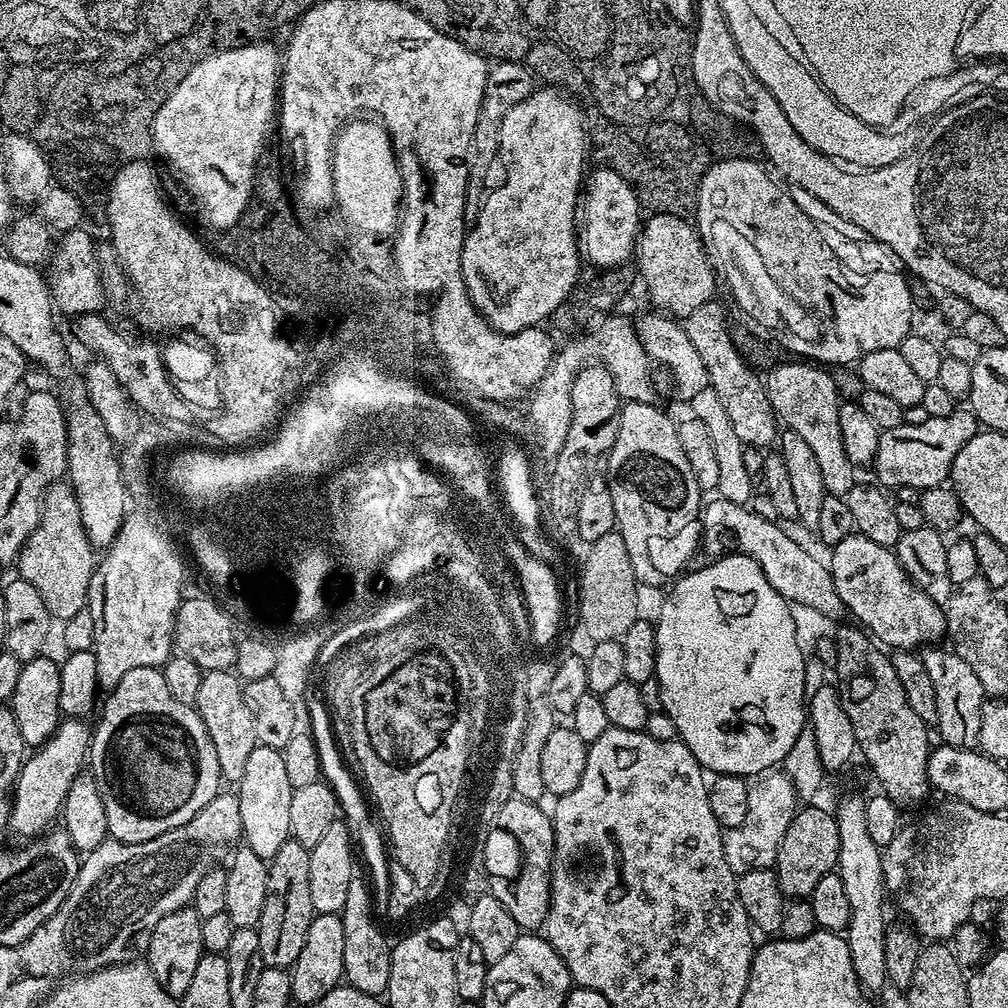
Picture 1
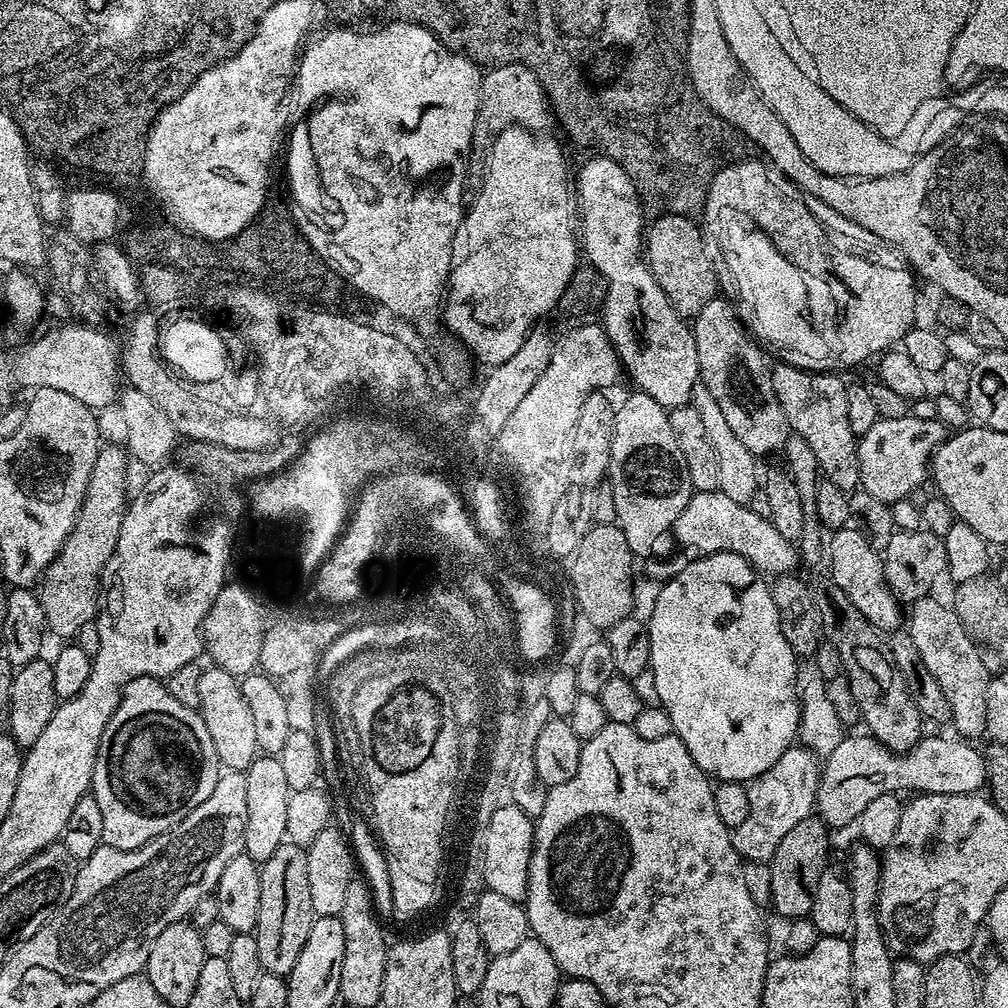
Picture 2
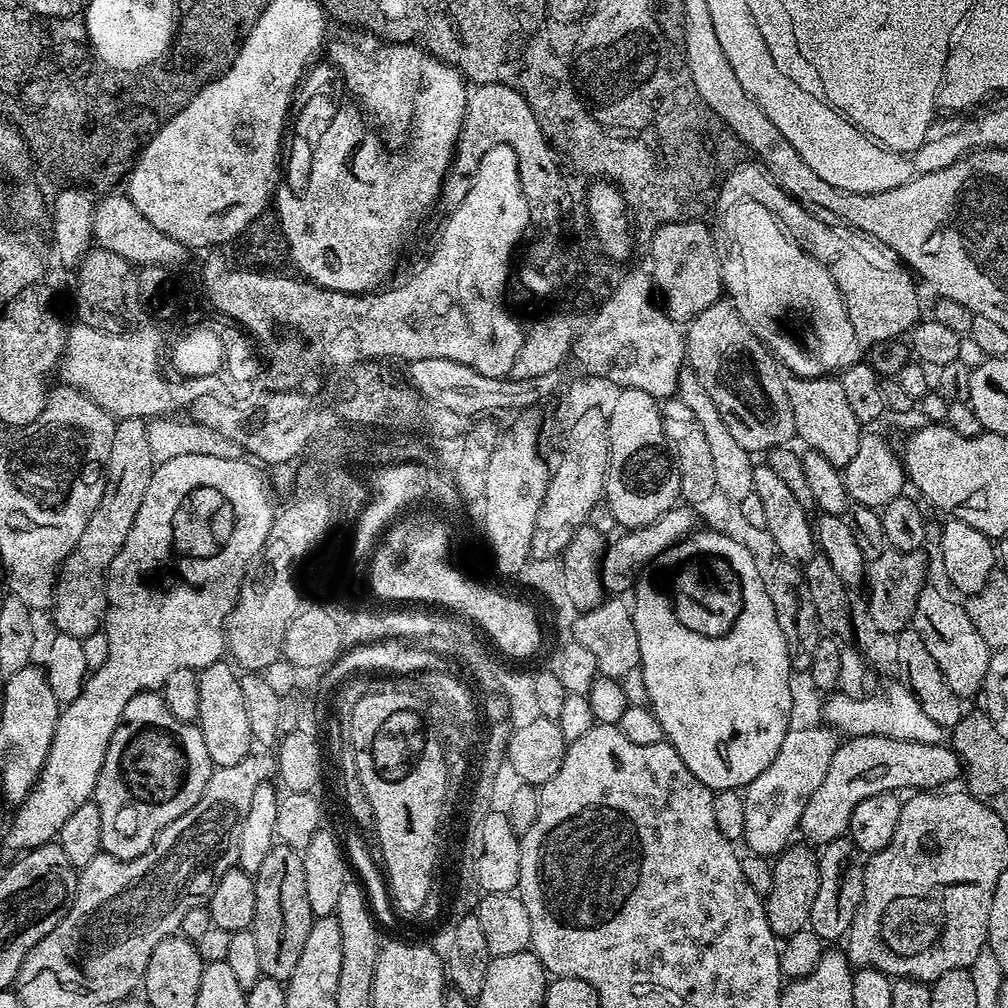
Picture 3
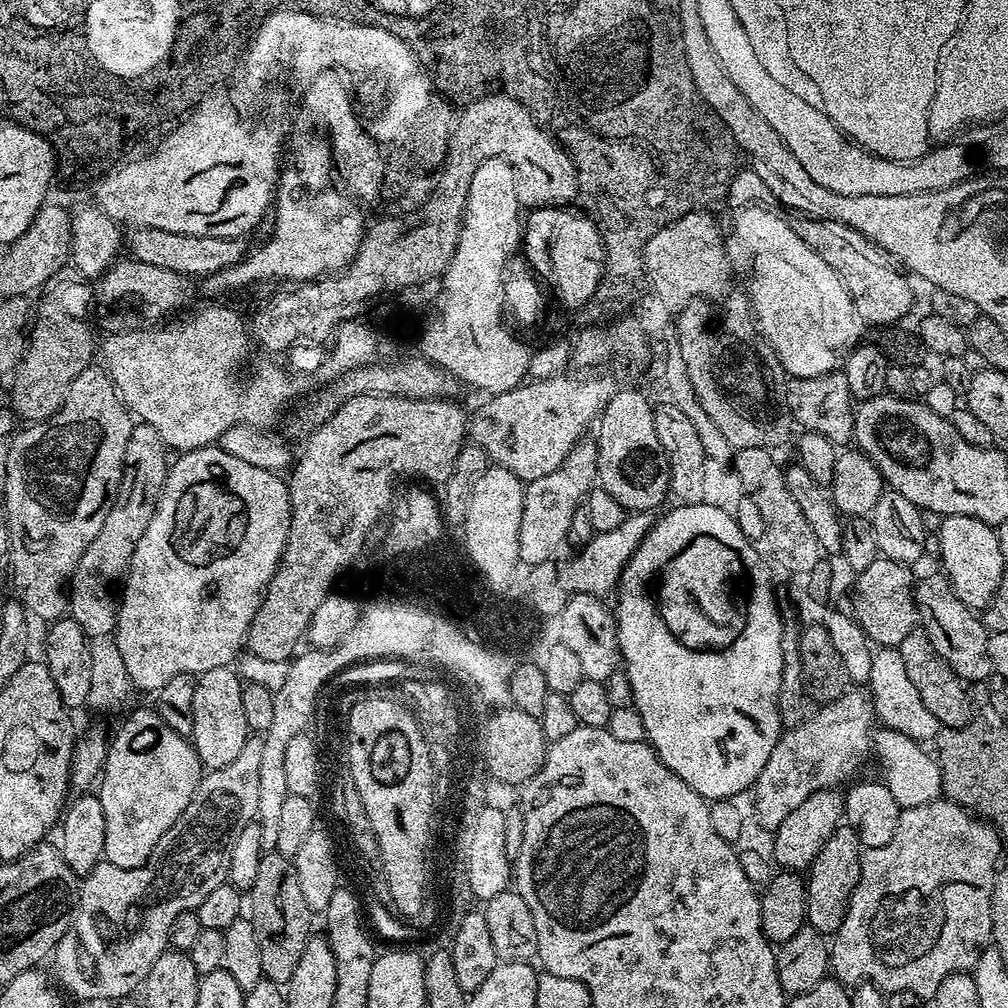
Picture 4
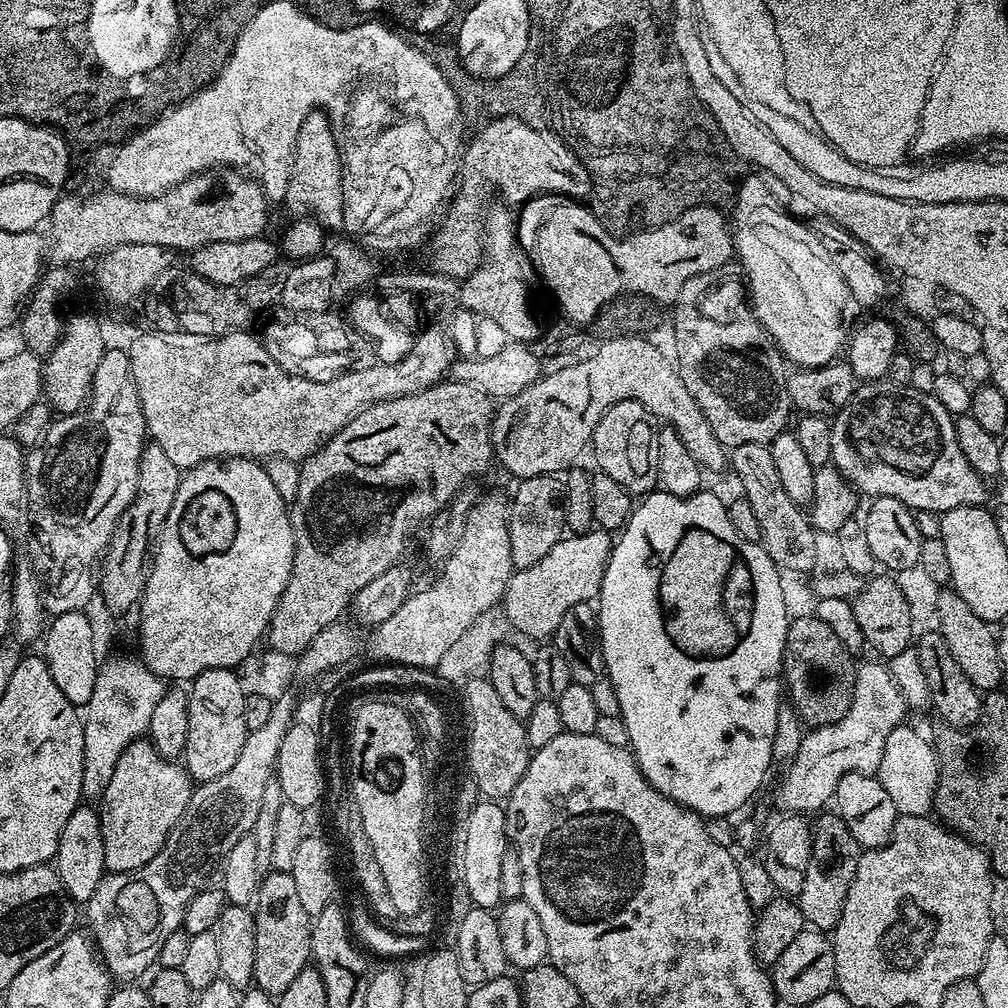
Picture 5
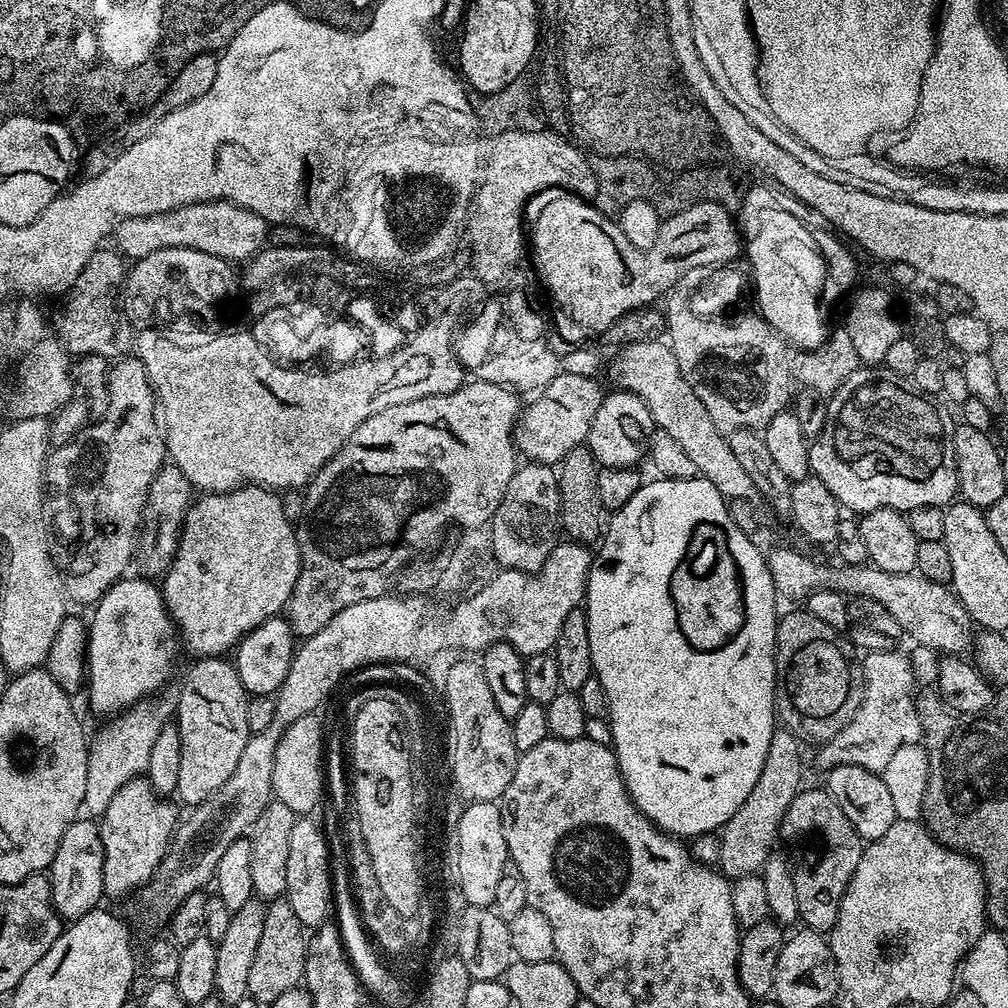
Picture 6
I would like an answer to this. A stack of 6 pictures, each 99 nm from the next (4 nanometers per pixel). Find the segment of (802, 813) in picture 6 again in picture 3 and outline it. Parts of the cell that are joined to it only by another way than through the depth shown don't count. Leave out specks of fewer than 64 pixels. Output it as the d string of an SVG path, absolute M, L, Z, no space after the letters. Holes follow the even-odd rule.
M847 835L823 845L818 855L820 858L818 895L814 898L814 906L810 906L808 927L814 934L820 936L821 941L829 942L828 940L836 939L839 941L847 937L850 922L854 922L854 914L858 910L858 902L862 902L865 861L856 843Z

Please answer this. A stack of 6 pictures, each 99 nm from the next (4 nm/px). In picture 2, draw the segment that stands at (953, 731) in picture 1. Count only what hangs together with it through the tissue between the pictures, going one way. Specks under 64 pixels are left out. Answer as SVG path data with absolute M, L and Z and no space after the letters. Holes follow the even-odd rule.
M929 594L916 600L910 606L909 614L906 616L906 631L910 638L914 638L914 646L918 646L918 654L922 654L922 662L930 674L934 674L934 679L938 681L938 686L942 686L942 694L946 694L946 702L950 702L950 714L952 715L951 727L956 727L955 731L964 738L976 738L972 736L985 735L986 726L986 690L990 673L980 657L980 649L970 638L970 634L962 626L960 619L956 617L955 608L944 604L940 600L935 600L935 595Z

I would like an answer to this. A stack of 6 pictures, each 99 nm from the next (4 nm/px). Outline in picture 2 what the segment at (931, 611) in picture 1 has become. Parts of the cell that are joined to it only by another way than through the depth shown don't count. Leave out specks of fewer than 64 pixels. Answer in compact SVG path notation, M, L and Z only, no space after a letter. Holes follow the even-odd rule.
M855 527L838 528L831 533L832 541L826 561L827 567L832 567L830 580L838 585L877 630L899 629L902 624L902 605L886 582L881 553L871 539L859 527Z

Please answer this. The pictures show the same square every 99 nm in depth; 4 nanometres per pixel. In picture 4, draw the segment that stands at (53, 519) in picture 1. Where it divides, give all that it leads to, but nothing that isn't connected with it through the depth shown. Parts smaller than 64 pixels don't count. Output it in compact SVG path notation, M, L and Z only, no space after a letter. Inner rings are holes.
M143 422L133 423L130 440L126 442L120 493L108 509L102 530L98 530L98 538L86 546L82 558L76 563L70 581L70 618L78 622L78 626L82 626L90 638L112 636L116 631L118 588L112 583L116 579L117 583L125 575L128 559L132 557L138 538L142 538L164 489L170 467L169 457L164 457L164 452L164 439L158 430L154 430L154 426Z

